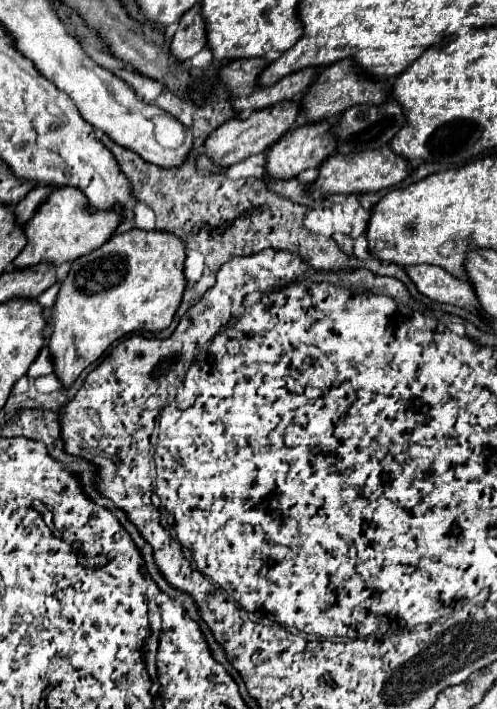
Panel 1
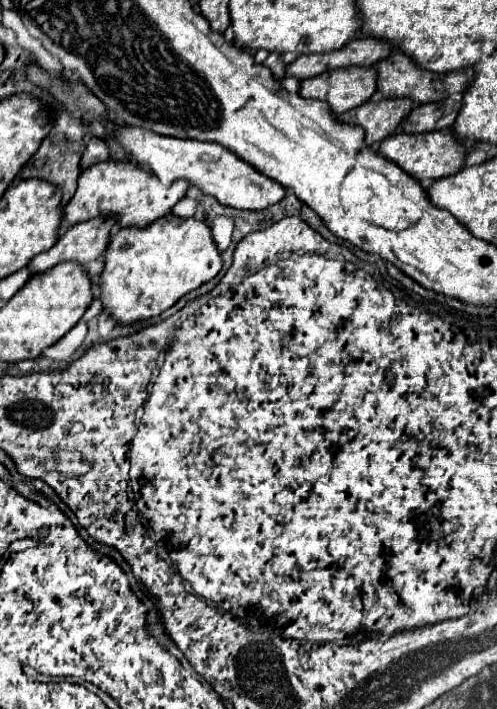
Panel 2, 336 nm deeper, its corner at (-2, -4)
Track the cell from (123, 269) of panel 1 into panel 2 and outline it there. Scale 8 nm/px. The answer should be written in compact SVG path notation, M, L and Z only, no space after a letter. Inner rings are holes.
M172 213L152 221L148 227L126 227L114 233L106 251L106 265L102 271L102 303L118 323L134 323L150 319L170 309L180 297L208 283L222 269L220 251L212 239L210 227L200 219L182 219Z

